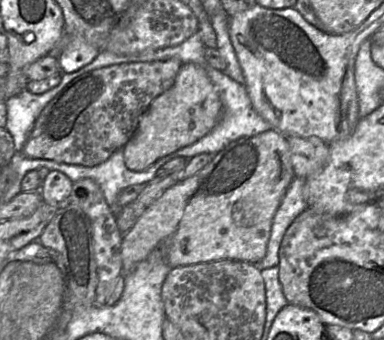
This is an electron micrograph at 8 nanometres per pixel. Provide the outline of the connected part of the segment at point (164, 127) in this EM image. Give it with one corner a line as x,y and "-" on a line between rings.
194,63
182,64
173,86
153,100
141,115
133,136
123,147
125,166
131,171
146,170
160,158
189,146
206,136
218,124
221,115
221,99
204,68

